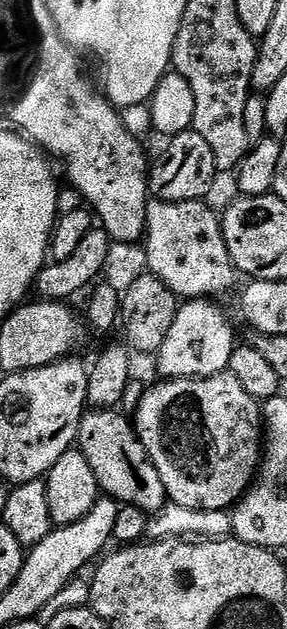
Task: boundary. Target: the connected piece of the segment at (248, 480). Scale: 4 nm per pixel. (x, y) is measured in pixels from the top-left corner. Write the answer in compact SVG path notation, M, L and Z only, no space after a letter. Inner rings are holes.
M230 371L222 372L216 376L210 376L204 380L169 380L164 379L163 384L155 384L151 389L144 391L140 398L139 407L133 413L133 423L135 433L141 438L153 466L157 466L157 474L161 474L161 482L165 482L165 490L170 503L180 504L182 508L192 508L193 510L217 510L222 512L230 509L239 503L247 494L251 487L263 458L265 447L265 425L261 411L260 401L252 398L246 390L241 387L241 382L233 378Z

